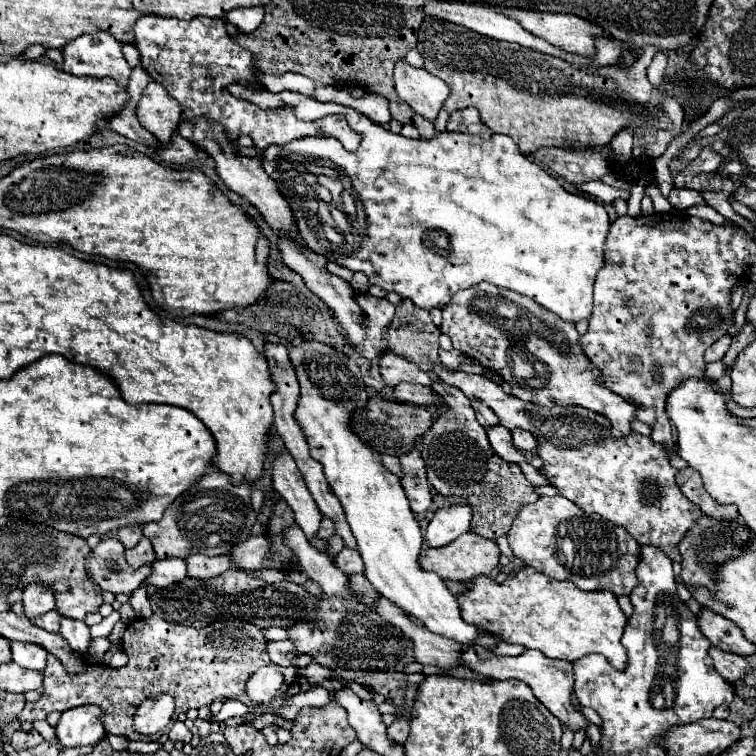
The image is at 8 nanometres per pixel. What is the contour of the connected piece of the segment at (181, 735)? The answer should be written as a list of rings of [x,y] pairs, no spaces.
[[[176,720],[176,722],[174,722],[174,726],[172,726],[172,730],[170,730],[170,734],[168,734],[168,738],[170,738],[170,740],[174,740],[174,742],[188,744],[188,742],[192,740],[192,734],[190,734],[190,730],[184,726],[184,722]]]

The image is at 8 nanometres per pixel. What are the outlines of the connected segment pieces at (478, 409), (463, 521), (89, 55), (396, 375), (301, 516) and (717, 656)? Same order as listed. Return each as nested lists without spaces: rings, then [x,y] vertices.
[[[472,400],[470,404],[472,404],[472,408],[474,408],[474,412],[476,412],[476,418],[478,418],[478,422],[480,422],[482,426],[498,424],[496,414],[494,414],[494,412],[484,404],[484,402],[480,402],[480,400]]]
[[[450,504],[434,512],[424,536],[432,548],[440,548],[456,540],[460,534],[468,532],[470,522],[472,522],[470,504]]]
[[[106,30],[84,34],[62,48],[62,68],[74,76],[110,76],[126,88],[130,66],[122,54],[122,44]]]
[[[386,352],[380,358],[380,374],[382,374],[386,386],[396,386],[400,382],[414,382],[414,384],[422,384],[422,386],[432,384],[428,372],[422,372],[414,362],[406,360],[394,352]]]
[[[282,452],[280,456],[274,458],[272,484],[274,484],[274,490],[294,510],[294,520],[308,534],[308,540],[318,550],[326,550],[326,542],[318,542],[318,538],[316,538],[316,530],[320,526],[322,514],[320,514],[312,494],[308,492],[294,458],[288,452]]]
[[[712,646],[712,660],[714,660],[714,668],[718,670],[718,674],[722,674],[728,682],[742,680],[752,670],[752,664],[746,658],[732,654],[732,652],[724,652],[716,646]]]

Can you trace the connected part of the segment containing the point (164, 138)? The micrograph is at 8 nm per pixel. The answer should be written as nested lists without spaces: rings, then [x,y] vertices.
[[[150,82],[138,102],[136,116],[140,124],[160,142],[168,142],[180,122],[180,104],[168,96],[164,86]]]

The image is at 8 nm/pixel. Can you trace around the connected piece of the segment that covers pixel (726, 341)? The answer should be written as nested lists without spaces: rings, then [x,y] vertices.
[[[724,334],[720,340],[716,340],[716,342],[706,350],[706,354],[704,354],[706,362],[722,360],[724,354],[726,354],[726,350],[728,350],[728,346],[730,346],[730,342],[732,342],[732,336],[730,336],[730,334]]]

